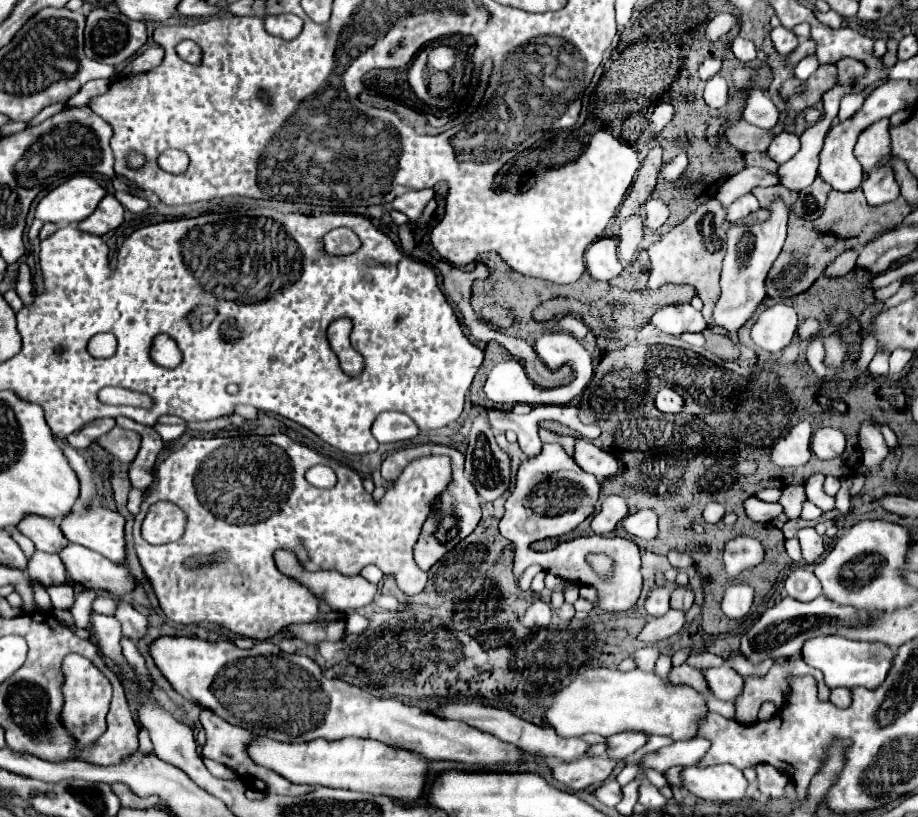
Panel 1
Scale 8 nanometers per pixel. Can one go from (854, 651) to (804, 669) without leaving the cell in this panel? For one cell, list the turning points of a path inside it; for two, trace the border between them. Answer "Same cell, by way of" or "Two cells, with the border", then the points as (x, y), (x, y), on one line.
Two cells, with the border (800, 654), (802, 660), (808, 666), (816, 668), (816, 670), (824, 674), (824, 682), (831, 689)

